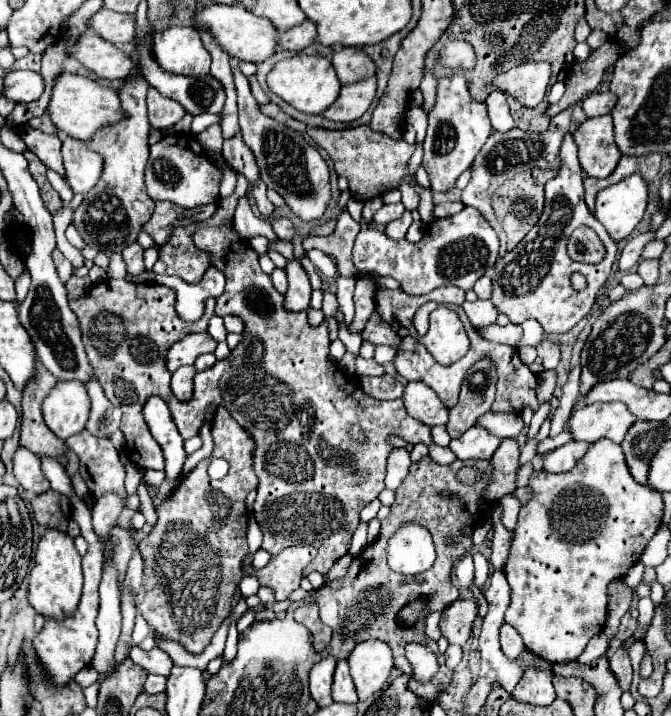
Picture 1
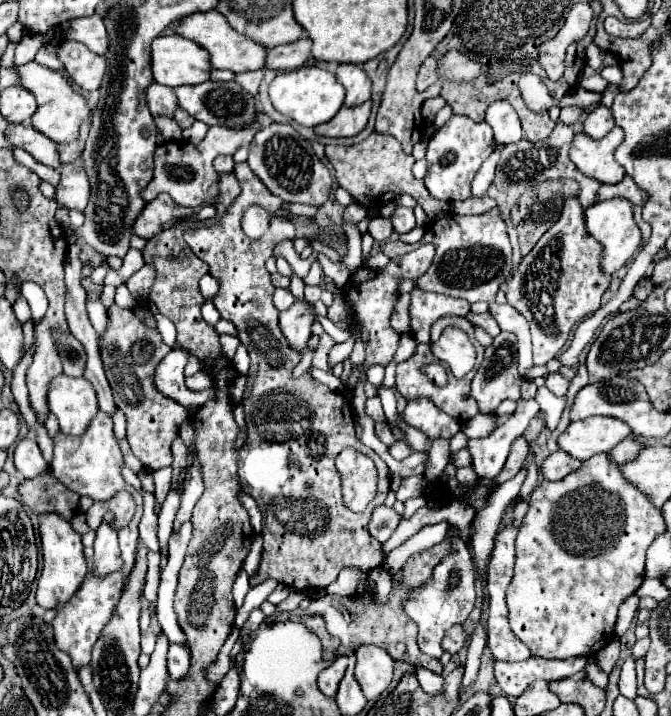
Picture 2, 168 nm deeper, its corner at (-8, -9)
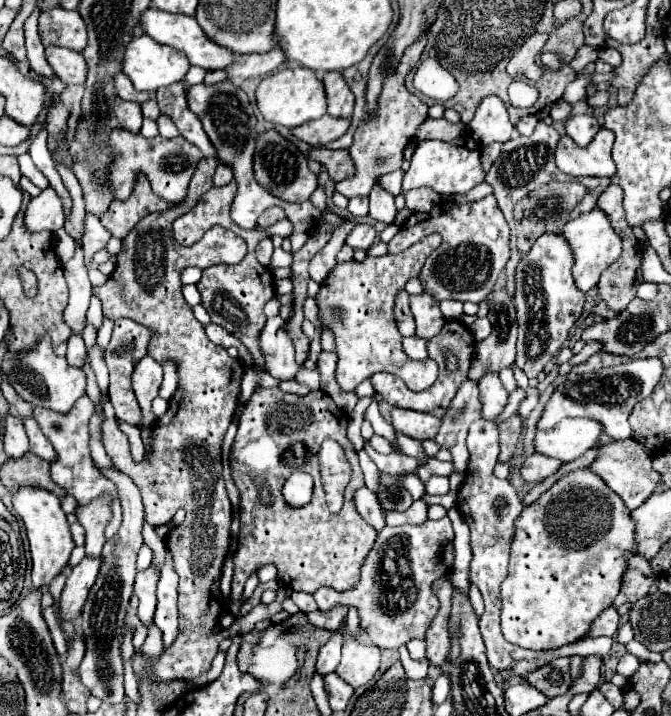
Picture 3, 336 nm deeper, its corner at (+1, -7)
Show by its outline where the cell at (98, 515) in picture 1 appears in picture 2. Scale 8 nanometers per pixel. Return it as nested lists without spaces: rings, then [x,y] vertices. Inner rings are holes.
[[[100,524],[100,528],[96,530],[92,560],[94,562],[90,570],[94,570],[94,574],[110,574],[110,572],[122,570],[118,536],[116,536],[116,530],[110,528],[108,524]]]

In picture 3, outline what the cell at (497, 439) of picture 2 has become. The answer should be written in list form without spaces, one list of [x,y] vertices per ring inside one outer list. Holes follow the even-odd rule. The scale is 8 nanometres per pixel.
[[[477,420],[469,428],[467,448],[469,448],[471,460],[469,460],[469,468],[465,472],[465,484],[459,490],[457,508],[461,510],[465,522],[471,528],[473,560],[471,560],[469,580],[481,590],[483,600],[485,600],[485,612],[479,620],[479,628],[481,628],[481,634],[483,634],[489,664],[503,672],[515,660],[521,660],[521,658],[539,658],[539,660],[549,662],[551,658],[557,658],[557,656],[581,656],[583,658],[583,656],[589,656],[589,654],[599,654],[599,656],[609,654],[611,644],[613,644],[611,638],[585,638],[585,640],[579,640],[577,644],[557,648],[553,652],[533,652],[533,650],[517,648],[515,644],[509,644],[503,638],[500,627],[501,598],[499,598],[499,586],[507,578],[507,562],[509,562],[509,544],[511,544],[511,538],[513,538],[513,522],[521,514],[523,506],[521,506],[521,500],[515,492],[515,488],[507,480],[499,480],[499,478],[493,476],[493,468],[495,468],[497,456],[499,456],[499,428],[489,420]]]

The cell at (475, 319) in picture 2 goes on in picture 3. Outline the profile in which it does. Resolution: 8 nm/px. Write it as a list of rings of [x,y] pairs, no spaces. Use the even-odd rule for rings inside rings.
[[[475,318],[475,322],[469,326],[469,332],[475,340],[485,340],[491,332],[491,322],[487,318]]]

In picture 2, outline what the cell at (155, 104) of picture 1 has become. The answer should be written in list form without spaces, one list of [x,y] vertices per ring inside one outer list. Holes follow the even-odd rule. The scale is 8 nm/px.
[[[152,82],[146,88],[146,104],[148,104],[152,116],[158,116],[158,114],[174,116],[178,100],[174,98],[174,92],[168,86],[158,86],[156,82]]]

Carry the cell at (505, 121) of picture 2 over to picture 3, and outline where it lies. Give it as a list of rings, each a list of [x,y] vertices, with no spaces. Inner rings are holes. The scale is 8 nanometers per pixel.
[[[497,96],[485,98],[475,112],[475,118],[469,122],[467,132],[479,142],[479,144],[491,144],[491,142],[507,142],[513,134],[513,126],[509,122],[507,110]]]

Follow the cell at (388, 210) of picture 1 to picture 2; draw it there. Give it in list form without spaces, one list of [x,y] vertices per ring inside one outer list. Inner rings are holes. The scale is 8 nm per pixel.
[[[374,218],[374,220],[370,220],[370,224],[368,224],[368,234],[376,240],[376,242],[386,242],[390,236],[392,236],[392,222],[390,222],[390,218]]]

